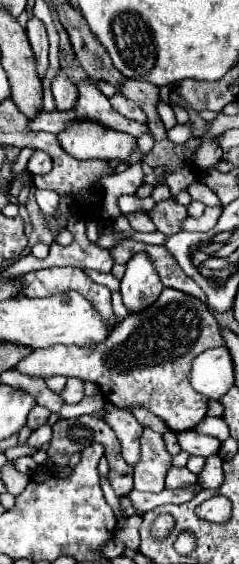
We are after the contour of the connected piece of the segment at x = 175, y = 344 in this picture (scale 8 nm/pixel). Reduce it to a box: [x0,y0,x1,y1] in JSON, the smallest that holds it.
[16,289,222,433]

